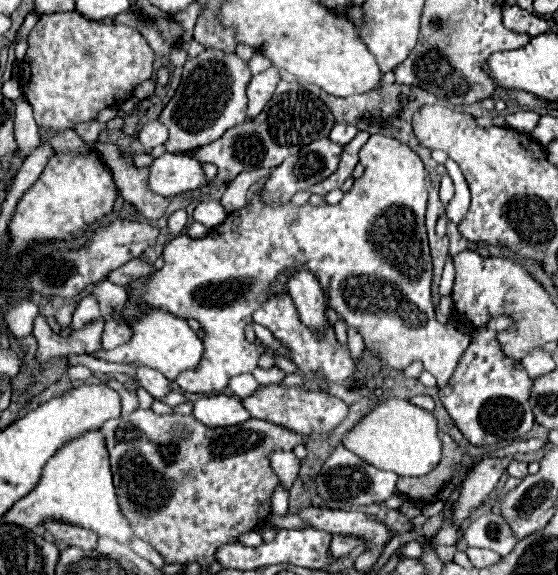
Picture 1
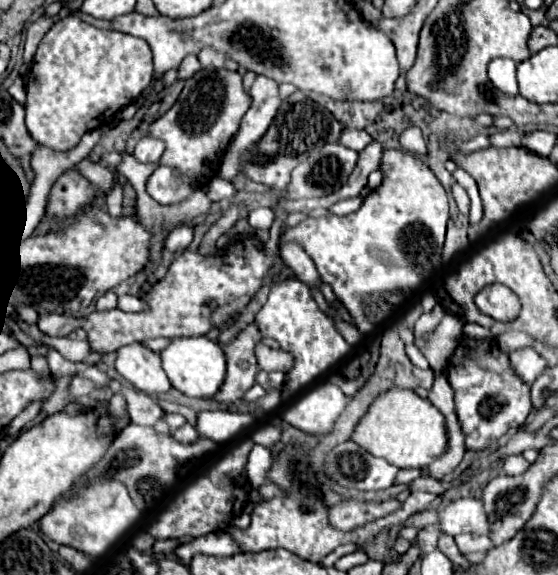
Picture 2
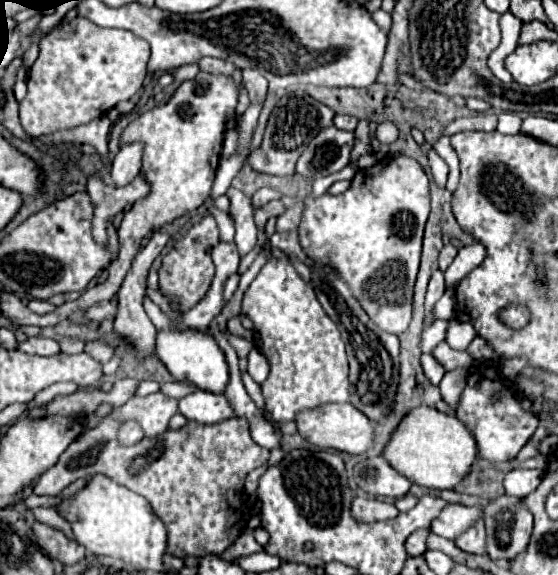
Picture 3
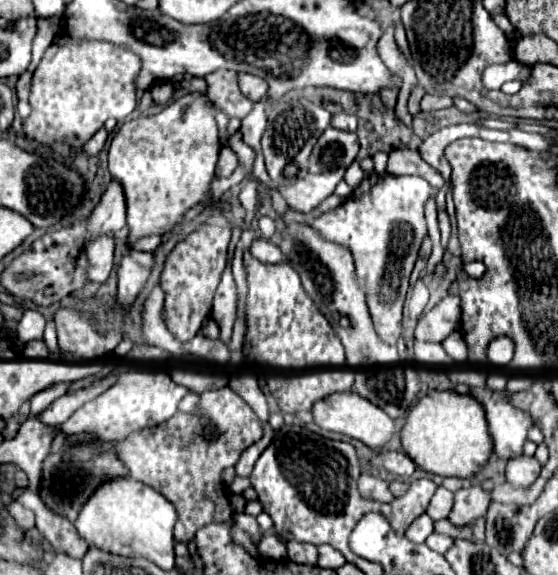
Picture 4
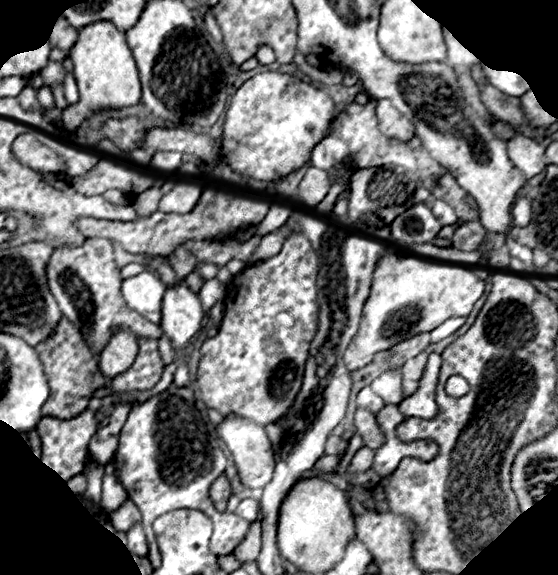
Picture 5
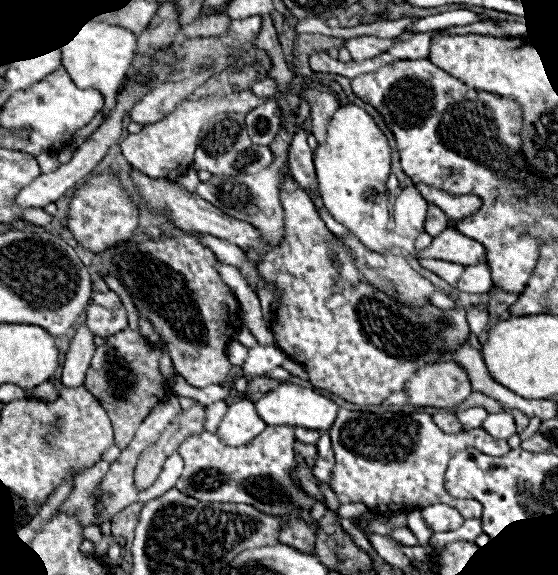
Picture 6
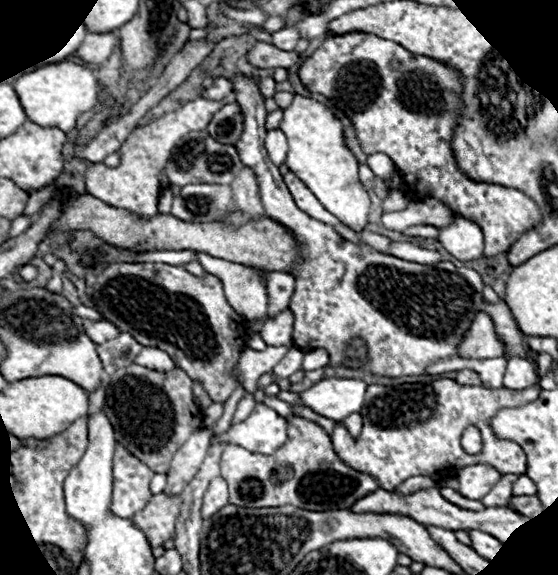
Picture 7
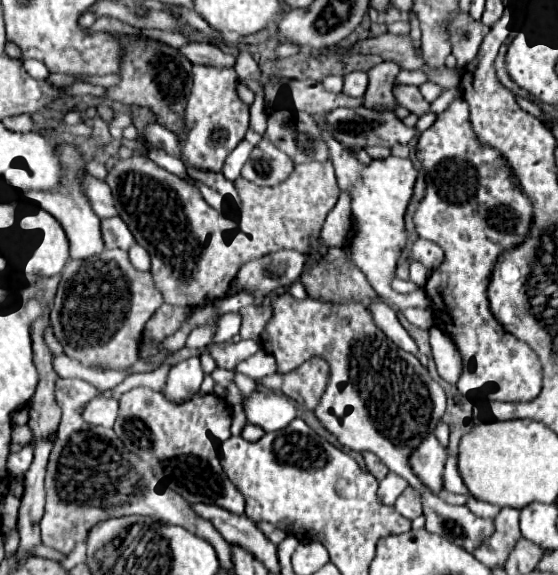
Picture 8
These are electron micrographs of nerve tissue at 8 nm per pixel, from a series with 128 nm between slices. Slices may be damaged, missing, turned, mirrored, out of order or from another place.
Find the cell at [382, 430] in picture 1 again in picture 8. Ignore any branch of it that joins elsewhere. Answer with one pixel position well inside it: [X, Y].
[511, 463]

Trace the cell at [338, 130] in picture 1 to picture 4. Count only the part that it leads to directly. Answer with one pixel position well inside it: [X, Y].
[345, 122]

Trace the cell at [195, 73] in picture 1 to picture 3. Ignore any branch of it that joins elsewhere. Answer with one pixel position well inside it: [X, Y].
[184, 140]

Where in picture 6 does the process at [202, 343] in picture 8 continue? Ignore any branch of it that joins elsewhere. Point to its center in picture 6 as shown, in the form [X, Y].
[214, 415]

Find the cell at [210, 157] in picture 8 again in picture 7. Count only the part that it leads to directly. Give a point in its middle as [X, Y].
[133, 184]

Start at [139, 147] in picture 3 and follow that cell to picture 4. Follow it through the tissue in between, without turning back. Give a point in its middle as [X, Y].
[109, 217]

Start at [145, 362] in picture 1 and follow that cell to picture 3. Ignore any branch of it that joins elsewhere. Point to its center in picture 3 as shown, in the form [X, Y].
[192, 356]

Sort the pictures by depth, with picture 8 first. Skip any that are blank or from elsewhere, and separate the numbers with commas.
8, 7, 6, 5, 4, 3, 2, 1

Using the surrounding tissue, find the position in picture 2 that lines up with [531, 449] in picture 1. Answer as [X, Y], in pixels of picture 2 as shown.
[523, 440]

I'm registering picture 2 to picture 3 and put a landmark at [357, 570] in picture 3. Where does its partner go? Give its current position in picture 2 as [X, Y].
[349, 561]

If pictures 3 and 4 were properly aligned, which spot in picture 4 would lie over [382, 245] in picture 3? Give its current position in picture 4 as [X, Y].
[381, 256]

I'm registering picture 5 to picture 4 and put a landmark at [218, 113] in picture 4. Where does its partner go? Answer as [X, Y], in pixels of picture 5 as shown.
[350, 125]

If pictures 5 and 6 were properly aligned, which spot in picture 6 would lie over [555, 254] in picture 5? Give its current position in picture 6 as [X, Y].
[349, 13]

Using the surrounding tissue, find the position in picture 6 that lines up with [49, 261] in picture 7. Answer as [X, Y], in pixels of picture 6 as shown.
[60, 211]

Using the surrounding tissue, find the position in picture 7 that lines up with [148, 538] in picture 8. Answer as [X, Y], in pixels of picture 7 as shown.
[330, 566]

